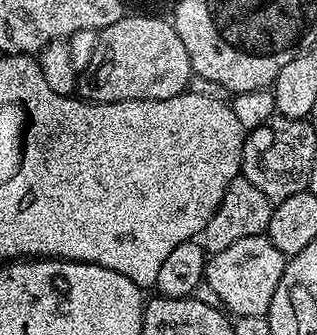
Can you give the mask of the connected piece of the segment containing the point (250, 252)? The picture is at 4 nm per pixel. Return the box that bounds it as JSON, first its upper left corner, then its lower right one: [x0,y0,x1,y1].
[204,234,287,318]

